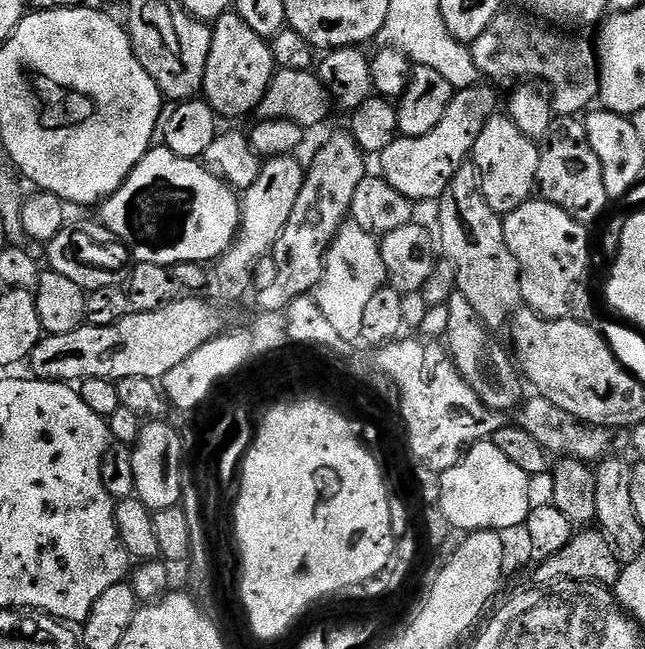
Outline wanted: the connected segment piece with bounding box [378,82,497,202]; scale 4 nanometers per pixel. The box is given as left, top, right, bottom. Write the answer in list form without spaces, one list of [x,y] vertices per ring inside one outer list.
[[[481,82],[473,88],[461,88],[453,95],[452,105],[446,110],[442,122],[430,134],[425,136],[400,136],[386,150],[379,153],[379,171],[382,178],[398,194],[408,200],[439,201],[445,190],[450,186],[454,174],[471,157],[474,142],[478,142],[478,134],[482,134],[482,126],[497,111],[495,87]]]

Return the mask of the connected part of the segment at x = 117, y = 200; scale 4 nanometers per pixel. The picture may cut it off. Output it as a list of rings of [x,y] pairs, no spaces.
[[[153,146],[149,148],[148,153],[138,162],[138,166],[134,166],[134,170],[126,178],[126,182],[113,195],[108,197],[99,205],[100,220],[105,229],[113,232],[131,252],[131,259],[136,262],[154,262],[155,264],[163,264],[165,266],[173,266],[182,263],[196,263],[207,265],[209,262],[215,262],[232,247],[232,241],[236,239],[236,233],[240,230],[240,206],[242,200],[238,195],[237,189],[232,188],[227,182],[215,176],[212,171],[205,168],[200,160],[187,160],[178,154],[174,154],[170,149],[163,146]]]

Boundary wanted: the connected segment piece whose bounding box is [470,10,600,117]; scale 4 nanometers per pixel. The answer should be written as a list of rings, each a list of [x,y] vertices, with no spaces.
[[[501,10],[494,18],[494,22],[490,22],[490,26],[486,26],[486,30],[482,30],[480,37],[470,46],[481,77],[489,81],[497,80],[492,81],[497,85],[504,84],[507,80],[516,80],[512,82],[539,82],[547,86],[550,89],[550,99],[556,116],[579,117],[585,110],[591,109],[600,95],[600,66],[596,59],[595,47],[589,41],[587,44],[584,40],[571,40],[570,37],[563,36],[565,34],[563,31],[553,30],[523,11],[508,11]]]

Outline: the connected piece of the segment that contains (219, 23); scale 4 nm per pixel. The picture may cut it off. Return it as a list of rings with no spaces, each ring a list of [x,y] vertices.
[[[229,10],[218,17],[211,25],[212,41],[210,54],[206,62],[204,75],[203,99],[207,100],[217,117],[248,116],[259,109],[262,98],[277,71],[276,59],[272,57],[269,41],[254,34],[250,26],[235,11]]]

